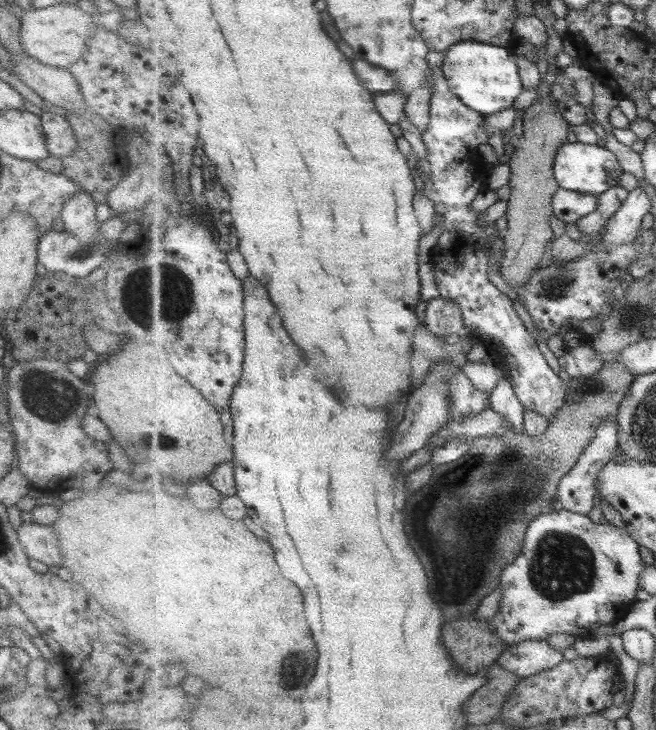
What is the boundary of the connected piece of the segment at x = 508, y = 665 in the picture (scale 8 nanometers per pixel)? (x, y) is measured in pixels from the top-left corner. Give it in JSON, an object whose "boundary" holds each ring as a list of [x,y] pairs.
{"boundary":[[[526,640],[505,650],[497,663],[524,679],[551,670],[563,661],[562,652],[546,640]]]}

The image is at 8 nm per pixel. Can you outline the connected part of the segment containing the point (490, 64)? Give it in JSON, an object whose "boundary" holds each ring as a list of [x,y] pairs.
{"boundary":[[[468,40],[449,47],[444,55],[439,68],[443,81],[448,83],[450,89],[469,108],[475,109],[475,112],[483,116],[501,113],[511,108],[517,96],[523,92],[518,55],[512,49]]]}

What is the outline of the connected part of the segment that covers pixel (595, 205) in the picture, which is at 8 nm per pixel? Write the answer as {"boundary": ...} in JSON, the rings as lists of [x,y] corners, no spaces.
{"boundary":[[[560,187],[553,202],[554,216],[569,224],[576,224],[599,208],[600,198],[587,193],[571,192]]]}

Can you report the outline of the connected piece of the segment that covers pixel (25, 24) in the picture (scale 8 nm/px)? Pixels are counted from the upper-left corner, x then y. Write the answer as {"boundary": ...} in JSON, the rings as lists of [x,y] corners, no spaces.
{"boundary":[[[57,2],[41,9],[27,7],[22,9],[19,19],[18,35],[24,54],[41,64],[64,69],[79,58],[87,38],[93,36],[97,24],[94,15],[81,11],[76,5],[67,2]]]}

